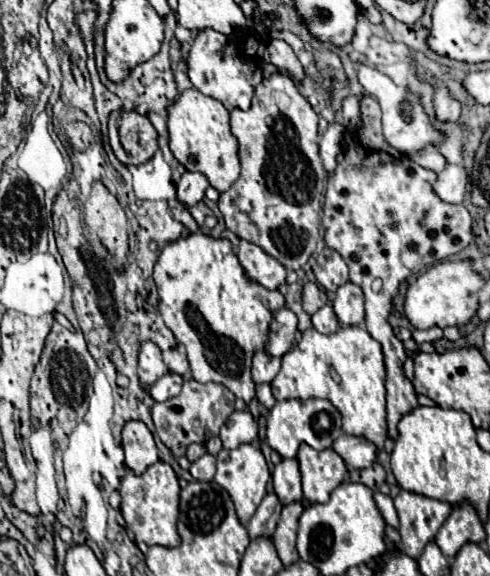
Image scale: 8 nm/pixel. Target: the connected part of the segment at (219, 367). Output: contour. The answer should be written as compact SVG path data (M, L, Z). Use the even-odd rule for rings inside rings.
M189 234L173 244L167 244L153 270L157 292L159 292L159 312L167 328L175 334L187 350L193 378L197 382L219 382L229 388L237 398L249 404L255 398L255 384L251 380L251 358L255 348L265 342L267 326L275 310L285 304L279 290L267 290L255 282L249 282L229 240L211 238L207 234Z

